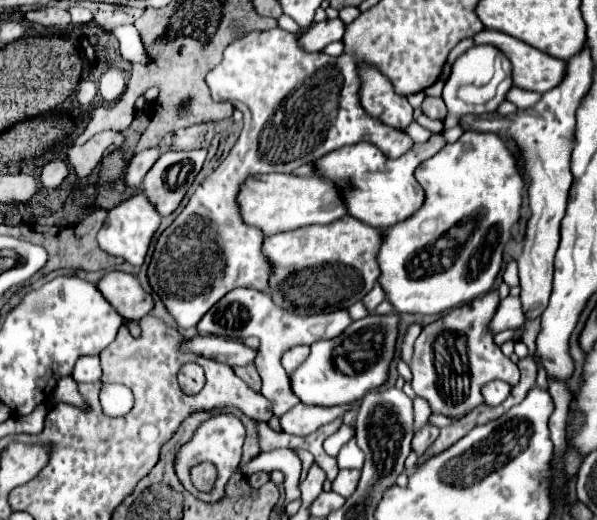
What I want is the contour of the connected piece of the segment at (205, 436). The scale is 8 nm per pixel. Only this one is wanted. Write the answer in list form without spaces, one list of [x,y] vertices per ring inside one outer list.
[[[212,416],[212,418],[208,418],[206,422],[202,422],[202,424],[198,426],[198,430],[194,432],[192,440],[186,442],[186,444],[178,450],[178,454],[176,454],[174,470],[176,470],[176,474],[178,474],[178,478],[180,478],[180,482],[184,484],[184,488],[186,488],[188,492],[192,492],[192,494],[198,494],[198,490],[196,490],[196,488],[192,486],[192,482],[190,482],[190,470],[192,470],[196,464],[200,464],[200,462],[214,462],[214,464],[218,462],[218,464],[220,464],[220,460],[222,460],[222,466],[216,466],[216,468],[218,468],[218,482],[216,482],[214,490],[208,494],[208,498],[216,498],[218,486],[220,486],[220,484],[226,484],[226,482],[230,480],[232,472],[236,470],[236,466],[240,464],[242,446],[245,438],[246,428],[244,428],[242,420],[236,418],[236,416]]]

